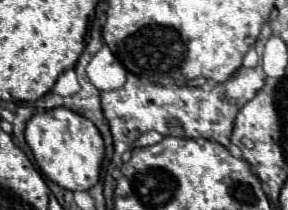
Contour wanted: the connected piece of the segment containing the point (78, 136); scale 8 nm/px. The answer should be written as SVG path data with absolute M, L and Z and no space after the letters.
M52 108L36 112L26 124L26 142L34 152L40 170L66 190L90 190L100 180L104 140L92 120L68 110Z

